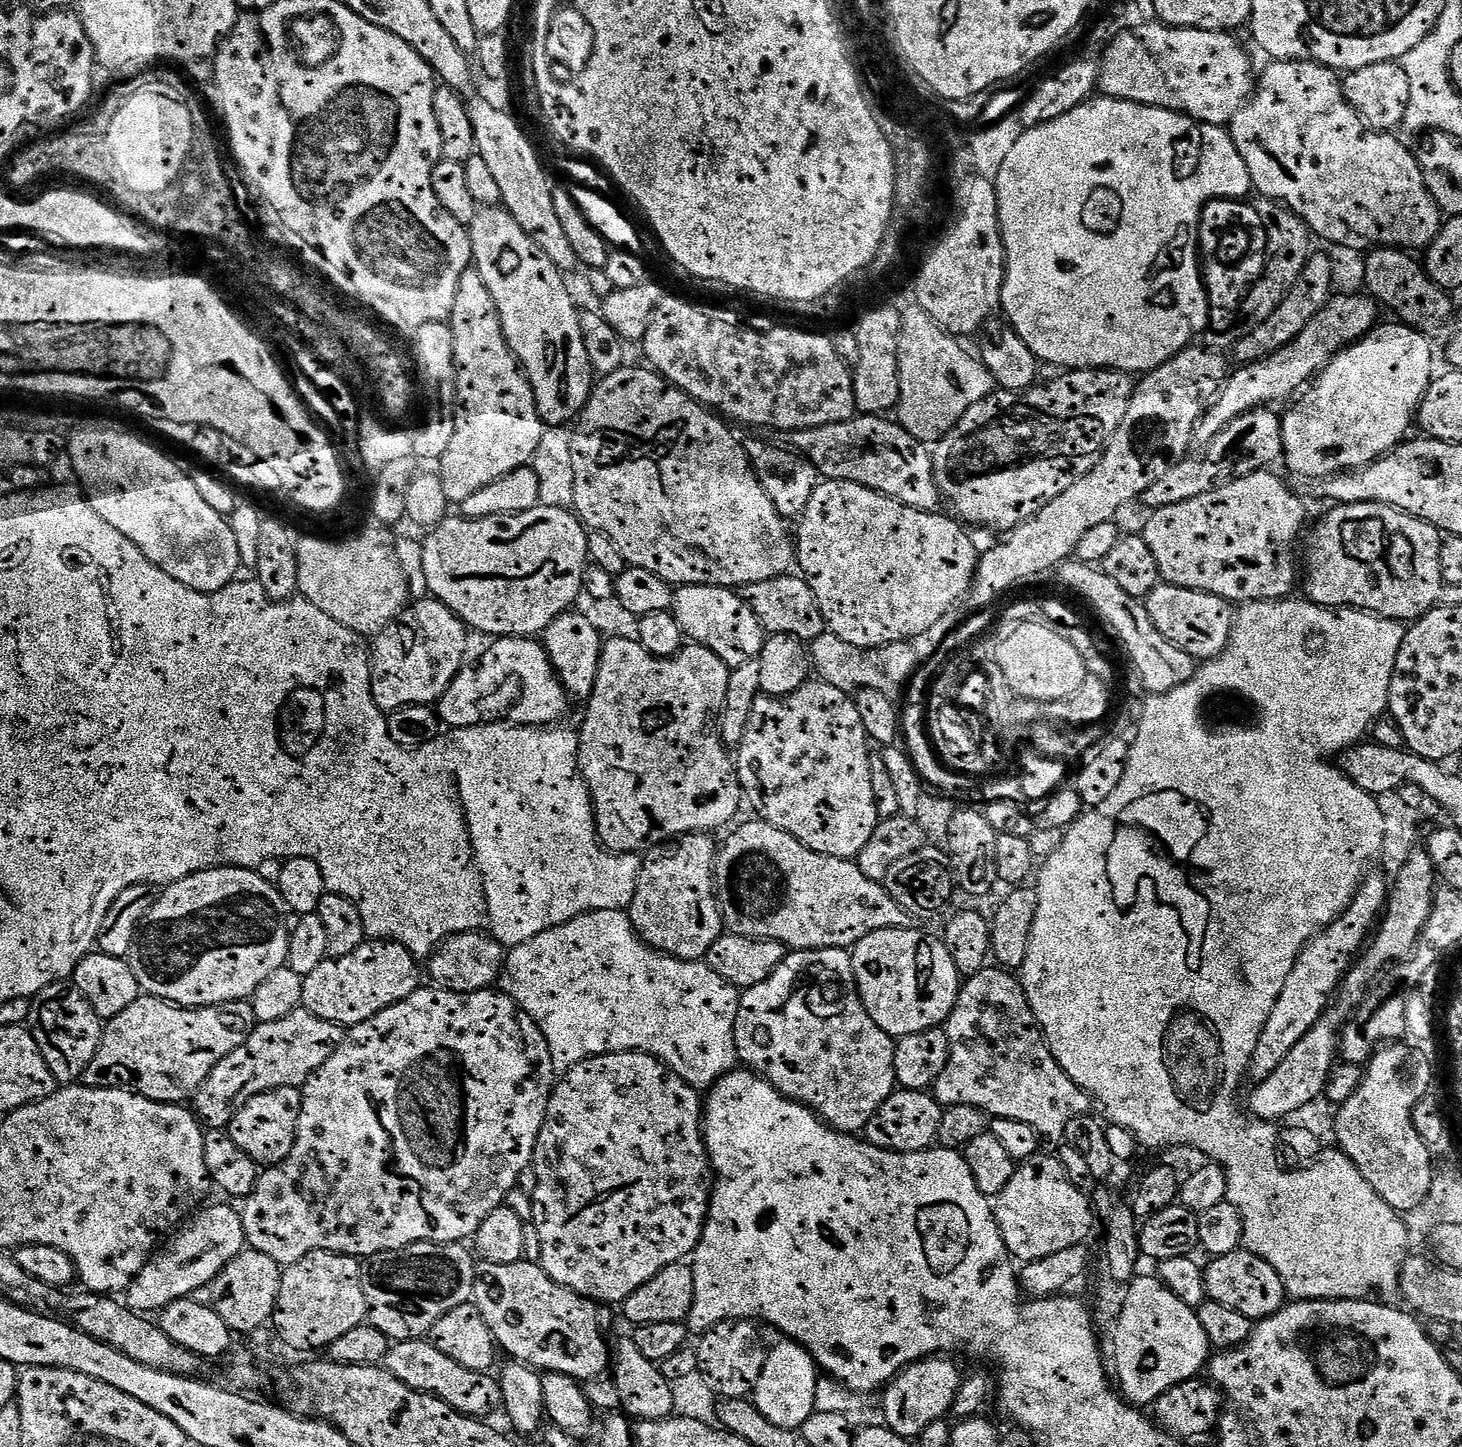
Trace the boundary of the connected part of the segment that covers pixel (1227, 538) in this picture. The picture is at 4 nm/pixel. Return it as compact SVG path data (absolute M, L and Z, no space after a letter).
M1275 471L1251 472L1244 478L1244 484L1237 484L1236 488L1228 486L1228 492L1221 492L1219 488L1212 489L1216 496L1207 492L1202 494L1204 500L1190 498L1192 504L1186 501L1178 502L1180 508L1174 505L1155 509L1151 514L1156 520L1148 516L1143 521L1142 537L1156 568L1160 572L1163 583L1178 587L1193 588L1195 592L1209 592L1229 602L1249 602L1262 600L1278 600L1293 595L1292 576L1280 569L1280 560L1276 557L1276 544L1284 544L1292 540L1300 532L1304 524L1304 504L1275 476Z

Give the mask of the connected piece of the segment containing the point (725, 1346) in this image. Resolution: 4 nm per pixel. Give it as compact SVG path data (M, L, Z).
M748 1318L724 1320L720 1324L713 1324L703 1333L704 1337L696 1348L695 1367L707 1375L717 1397L751 1393L762 1374L766 1348L765 1345L760 1345L760 1336L752 1324L755 1323Z

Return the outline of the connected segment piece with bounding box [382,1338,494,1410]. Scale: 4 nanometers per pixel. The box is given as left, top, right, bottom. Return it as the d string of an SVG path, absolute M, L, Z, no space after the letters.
M429 1339L405 1340L395 1343L388 1351L383 1362L385 1371L402 1381L409 1388L429 1395L435 1395L448 1401L457 1410L468 1410L473 1404L476 1408L484 1408L492 1400L494 1388L488 1384L480 1384L481 1373L473 1372L457 1360L437 1349Z

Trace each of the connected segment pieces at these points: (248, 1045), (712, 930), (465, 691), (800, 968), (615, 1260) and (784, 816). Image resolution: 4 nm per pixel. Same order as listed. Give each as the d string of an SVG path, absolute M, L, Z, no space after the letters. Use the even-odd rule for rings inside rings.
M297 1010L281 1020L257 1023L246 1042L242 1042L238 1050L218 1061L214 1070L196 1089L195 1115L209 1129L227 1129L235 1118L236 1111L246 1106L246 1102L258 1093L296 1086L307 1081L330 1058L341 1039L341 1025L318 1018L307 1010Z
M689 834L671 842L665 842L652 852L642 864L642 875L636 896L630 905L632 926L640 934L640 939L653 949L672 958L695 961L711 949L713 943L720 939L720 908L712 897L714 892L714 857L717 845L712 845L713 837L708 834Z
M500 638L496 644L480 660L477 668L465 667L460 675L452 681L443 696L438 701L438 716L448 723L449 729L467 728L469 724L481 723L480 708L489 712L489 717L496 718L499 712L508 708L508 700L516 696L516 692L524 691L516 704L515 719L527 722L532 726L540 726L552 722L555 716L560 716L567 706L564 688L556 681L552 673L553 661L550 659L543 643L535 644L532 638ZM500 684L504 684L504 696L496 696ZM440 708L440 712L439 712ZM444 719L444 720L443 720Z
M809 948L807 950L793 951L791 954L785 955L784 961L762 982L758 982L753 988L743 989L736 1010L734 1052L738 1057L739 1063L740 1060L744 1063L741 1065L747 1066L757 1073L759 1073L758 1071L765 1072L773 1080L769 1081L781 1093L789 1092L790 1095L797 1096L798 1099L805 1100L808 1104L813 1104L817 1108L815 1111L833 1129L836 1129L842 1134L855 1133L855 1128L863 1129L868 1121L871 1120L873 1114L879 1110L882 1104L886 1102L888 1096L897 1087L896 1071L892 1068L892 1059L896 1053L893 1037L887 1036L865 1011L864 1005L861 1004L860 997L857 995L857 989L854 987L851 955L842 948Z
M610 1052L606 1056L594 1056L590 1060L584 1060L580 1064L572 1065L561 1076L564 1077L561 1080L559 1077L558 1083L553 1087L548 1097L548 1113L544 1115L544 1125L540 1128L540 1137L536 1140L536 1150L532 1153L531 1167L534 1169L534 1172L536 1168L536 1189L532 1192L532 1220L536 1224L540 1224L536 1228L537 1234L540 1235L540 1256L538 1256L538 1263L543 1268L544 1273L556 1284L570 1288L573 1292L578 1292L581 1296L591 1298L593 1301L601 1302L600 1300L609 1300L610 1303L619 1305L630 1294L634 1294L634 1290L638 1290L638 1286L650 1282L650 1278L654 1278L654 1274L658 1274L666 1266L681 1263L685 1258L691 1257L695 1253L696 1245L700 1242L701 1234L704 1233L704 1221L708 1218L708 1202L712 1199L713 1181L710 1179L710 1161L708 1159L708 1150L704 1143L702 1096L691 1084L687 1084L681 1076L676 1075L667 1064L646 1052ZM579 1164L584 1167L584 1173L581 1174L580 1180L576 1180L576 1167Z
M813 682L814 684L804 684L801 688L796 688L793 692L788 692L785 696L781 694L760 694L757 700L753 702L752 708L747 709L748 725L744 728L744 735L738 741L740 747L740 760L735 761L737 773L739 773L740 784L743 791L752 800L760 803L759 815L767 823L781 828L783 832L789 832L790 835L798 838L810 850L815 853L826 854L828 857L841 857L844 860L852 860L859 857L862 846L870 842L874 834L876 825L880 823L881 816L877 808L874 790L871 786L871 770L868 768L868 758L870 746L864 741L866 729L862 719L862 712L859 707L856 708L848 701L849 693L840 691L832 685L823 682Z

